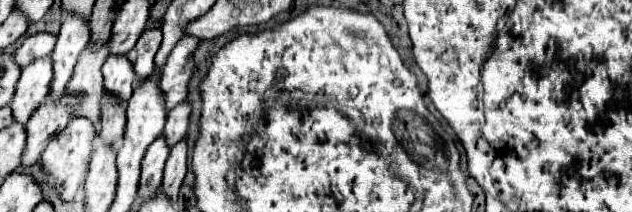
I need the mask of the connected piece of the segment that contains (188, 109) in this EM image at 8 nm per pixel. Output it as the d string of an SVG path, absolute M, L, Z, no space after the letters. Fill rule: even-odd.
M188 99L184 103L180 103L180 107L174 107L168 113L166 127L164 127L164 135L166 135L168 145L174 145L176 141L180 141L186 135L188 123L190 123L190 115L192 115L192 105L190 105Z

